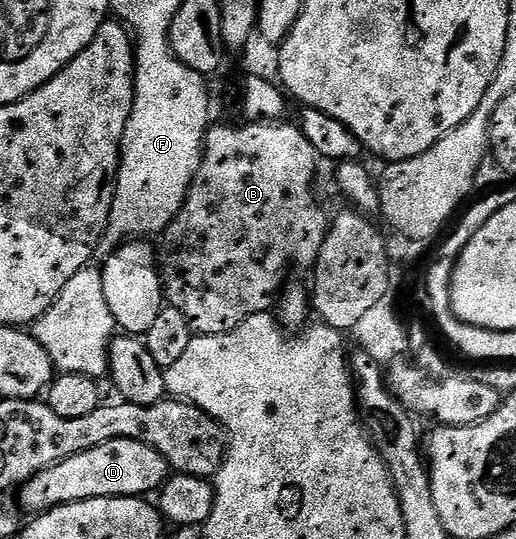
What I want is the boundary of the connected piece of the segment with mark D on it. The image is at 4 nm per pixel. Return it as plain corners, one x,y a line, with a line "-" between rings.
113,439
109,443
101,443
101,447
81,451
81,455
73,455
41,471
21,486
17,496
31,515
38,515
59,505
68,505
85,499
151,495
162,489
168,476
167,461
157,451
153,451
153,447
137,443
133,439

